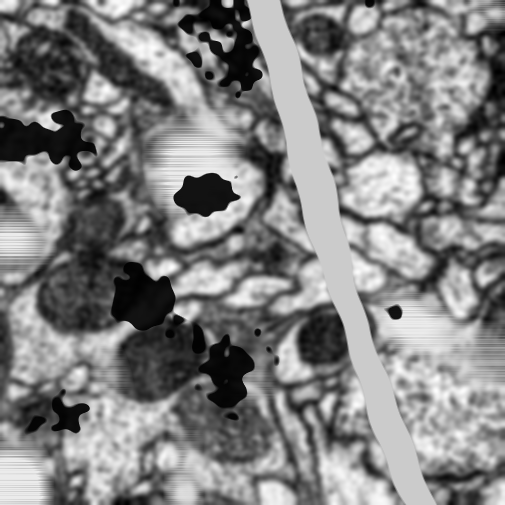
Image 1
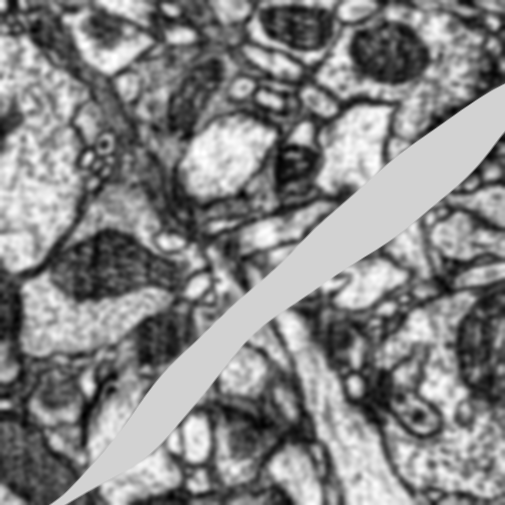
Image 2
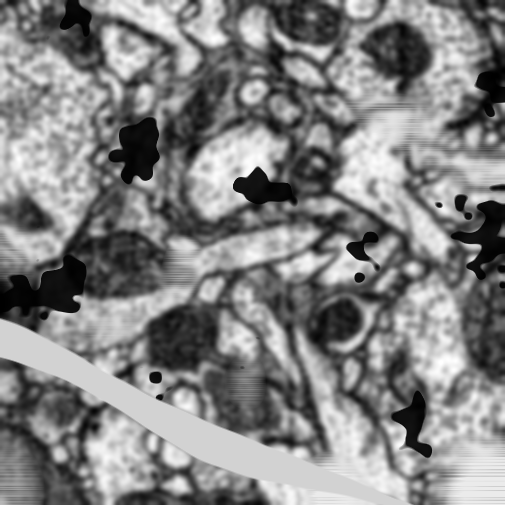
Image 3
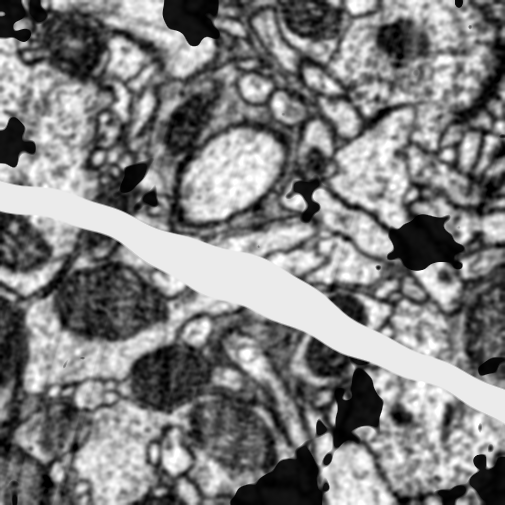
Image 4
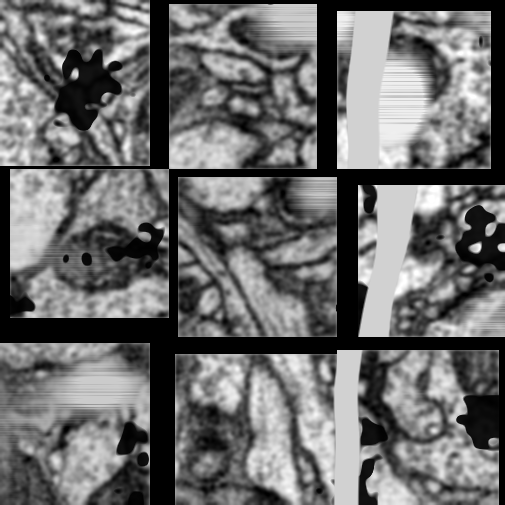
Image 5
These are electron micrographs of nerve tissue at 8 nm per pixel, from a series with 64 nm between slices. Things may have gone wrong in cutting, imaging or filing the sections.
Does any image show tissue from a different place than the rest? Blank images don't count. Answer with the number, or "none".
none

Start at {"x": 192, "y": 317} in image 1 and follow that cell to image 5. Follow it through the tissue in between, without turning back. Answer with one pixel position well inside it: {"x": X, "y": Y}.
{"x": 211, "y": 298}

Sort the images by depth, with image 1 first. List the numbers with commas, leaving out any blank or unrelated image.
1, 4, 3, 2, 5

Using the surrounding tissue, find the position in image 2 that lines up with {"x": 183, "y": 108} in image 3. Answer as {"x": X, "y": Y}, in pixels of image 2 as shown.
{"x": 169, "y": 107}

